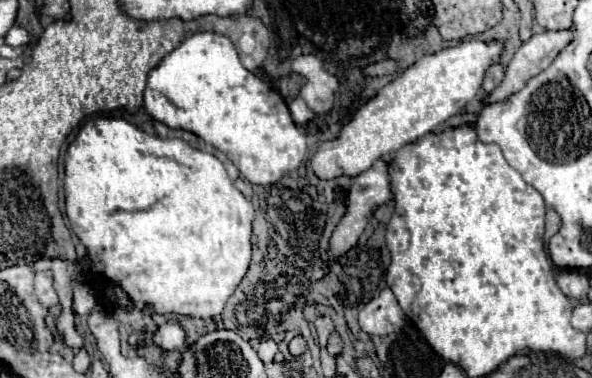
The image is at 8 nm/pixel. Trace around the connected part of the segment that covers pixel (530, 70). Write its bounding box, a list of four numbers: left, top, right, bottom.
[485,29,575,103]

